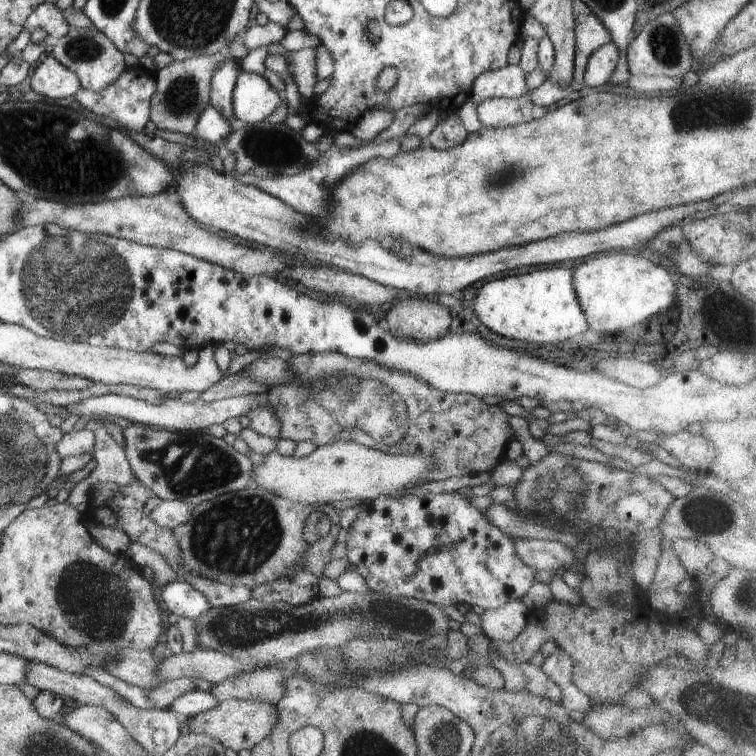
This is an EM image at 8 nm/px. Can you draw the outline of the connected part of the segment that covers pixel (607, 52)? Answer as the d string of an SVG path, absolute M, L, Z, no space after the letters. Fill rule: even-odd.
M611 42L599 46L587 60L582 81L583 85L597 88L607 83L617 64L617 48Z

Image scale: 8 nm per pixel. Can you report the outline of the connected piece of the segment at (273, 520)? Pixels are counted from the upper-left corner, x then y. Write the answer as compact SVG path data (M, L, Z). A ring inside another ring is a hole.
M248 486L245 489L222 493L213 499L191 506L189 519L169 530L175 538L180 553L180 564L185 573L225 585L242 585L253 590L261 584L280 580L280 577L288 576L288 573L294 571L306 571L317 578L321 577L324 565L333 560L330 554L339 529L338 513L338 510L329 503L325 505L293 503L262 487ZM314 511L324 512L329 518L330 528L325 537L315 543L309 543L304 540L302 529L307 516Z

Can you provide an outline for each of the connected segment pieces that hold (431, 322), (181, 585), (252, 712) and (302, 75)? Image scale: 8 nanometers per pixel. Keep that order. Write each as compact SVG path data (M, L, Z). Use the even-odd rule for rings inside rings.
M433 297L427 300L399 300L389 308L384 320L393 336L410 337L417 341L436 340L455 326L449 310L437 304Z
M181 578L165 584L164 587L162 586L160 597L167 606L169 614L172 613L187 619L200 618L213 608L201 592L192 588Z
M226 699L215 708L193 716L190 722L190 732L204 733L217 740L224 749L229 748L240 754L240 751L250 750L258 744L275 727L278 718L276 704L256 699Z
M303 48L299 51L282 51L284 62L295 82L298 94L307 100L314 96L312 89L316 83L314 80L315 52L311 48Z

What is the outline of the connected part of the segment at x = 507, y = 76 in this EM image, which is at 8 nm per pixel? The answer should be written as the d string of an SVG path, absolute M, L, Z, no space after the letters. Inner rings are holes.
M506 65L495 71L483 72L474 79L468 102L477 107L486 99L500 97L513 99L524 96L529 92L526 74L527 69L519 65Z

